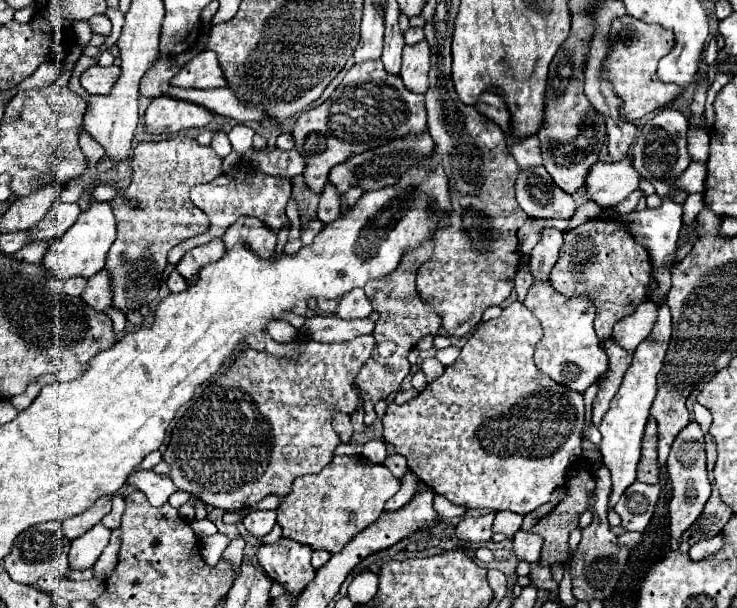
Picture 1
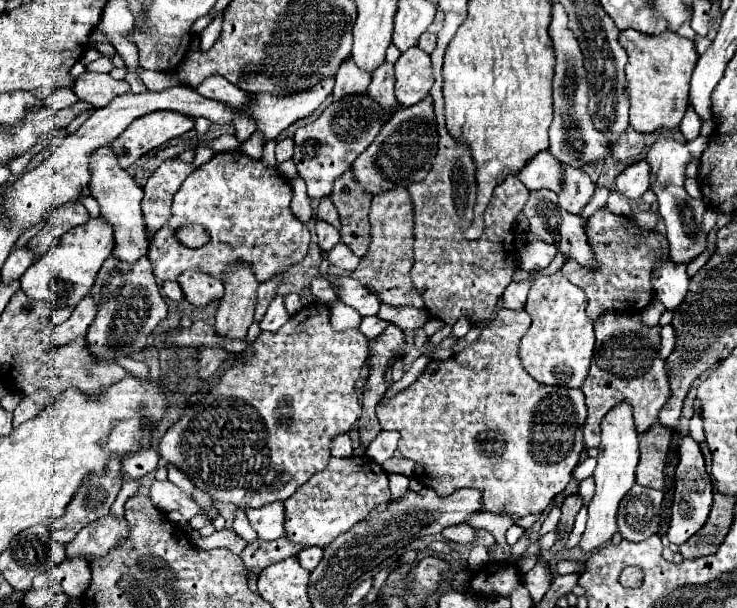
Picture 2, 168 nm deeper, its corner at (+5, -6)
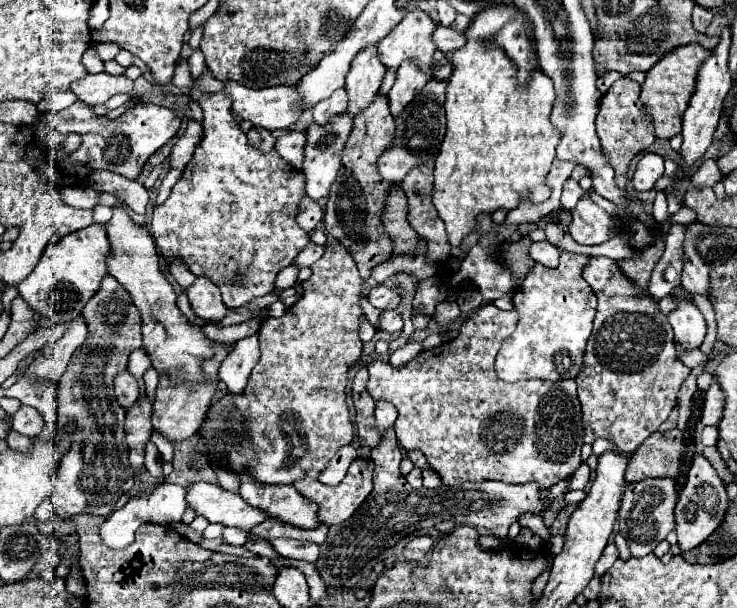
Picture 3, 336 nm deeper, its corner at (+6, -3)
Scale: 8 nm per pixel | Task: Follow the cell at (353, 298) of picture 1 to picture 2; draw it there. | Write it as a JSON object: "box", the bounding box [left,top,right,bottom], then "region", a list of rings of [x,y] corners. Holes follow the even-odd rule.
{"box":[335,274,381,316],"region":[[[345,274],[337,276],[335,288],[337,288],[339,302],[355,308],[361,316],[373,316],[379,312],[379,306],[381,306],[379,298],[373,298],[373,294],[369,294],[365,288],[361,288],[357,280],[353,280]]]}

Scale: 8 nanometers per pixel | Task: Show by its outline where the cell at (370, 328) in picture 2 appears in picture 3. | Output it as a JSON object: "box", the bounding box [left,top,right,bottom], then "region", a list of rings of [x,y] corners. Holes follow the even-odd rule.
{"box":[380,309,404,333],"region":[[[398,309],[382,311],[380,327],[382,327],[382,331],[388,331],[388,333],[398,333],[398,331],[402,331],[402,327],[404,327],[404,319],[402,319],[400,311],[398,311]]]}

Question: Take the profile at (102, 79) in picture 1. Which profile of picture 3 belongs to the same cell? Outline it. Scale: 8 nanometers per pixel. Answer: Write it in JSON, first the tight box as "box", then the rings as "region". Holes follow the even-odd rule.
{"box":[72,73,132,105],"region":[[[108,73],[98,75],[86,75],[84,79],[78,79],[72,83],[72,93],[84,101],[86,105],[100,105],[106,103],[116,93],[128,93],[132,91],[132,81],[128,77],[114,77]]]}

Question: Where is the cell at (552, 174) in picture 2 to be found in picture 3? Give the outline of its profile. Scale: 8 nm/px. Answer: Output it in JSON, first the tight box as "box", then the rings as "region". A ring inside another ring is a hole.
{"box":[562,179,586,209],"region":[[[568,179],[568,181],[564,183],[564,191],[562,191],[562,205],[564,205],[566,209],[574,209],[576,203],[578,203],[584,195],[586,195],[586,191],[580,187],[580,183],[574,181],[574,179]]]}

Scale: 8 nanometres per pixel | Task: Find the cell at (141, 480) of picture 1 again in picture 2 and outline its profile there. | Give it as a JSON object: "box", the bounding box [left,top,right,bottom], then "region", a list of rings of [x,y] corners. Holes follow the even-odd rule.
{"box":[149,480,219,520],"region":[[[153,480],[151,488],[149,488],[149,498],[153,502],[155,508],[159,508],[161,512],[171,512],[171,510],[179,510],[185,520],[191,520],[197,512],[205,512],[209,518],[215,518],[219,512],[215,508],[211,510],[203,510],[201,506],[197,506],[195,500],[187,498],[173,482],[169,480]]]}

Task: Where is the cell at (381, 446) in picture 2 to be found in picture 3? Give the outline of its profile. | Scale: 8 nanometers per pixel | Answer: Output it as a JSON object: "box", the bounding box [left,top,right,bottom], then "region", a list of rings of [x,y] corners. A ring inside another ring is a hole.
{"box":[376,399,398,433],"region":[[[380,399],[376,403],[376,421],[378,421],[380,433],[384,433],[388,427],[392,427],[394,421],[396,421],[396,417],[398,417],[398,411],[396,411],[396,407],[392,407],[390,401]]]}

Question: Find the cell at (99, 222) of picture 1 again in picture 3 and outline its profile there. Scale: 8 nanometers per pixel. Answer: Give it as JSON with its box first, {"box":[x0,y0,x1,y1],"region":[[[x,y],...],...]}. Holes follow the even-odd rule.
{"box":[18,223,110,323],"region":[[[92,223],[64,239],[52,243],[40,257],[34,271],[18,285],[24,301],[52,323],[68,323],[76,319],[84,305],[96,295],[102,279],[108,275],[106,259],[110,255],[110,241],[106,237],[106,227]]]}

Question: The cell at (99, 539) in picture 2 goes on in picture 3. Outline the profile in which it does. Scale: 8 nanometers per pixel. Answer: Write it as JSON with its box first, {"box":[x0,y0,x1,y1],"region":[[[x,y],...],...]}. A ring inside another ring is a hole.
{"box":[100,483,188,549],"region":[[[160,483],[150,495],[146,497],[132,497],[122,509],[114,511],[110,515],[108,521],[104,521],[100,525],[100,535],[102,541],[110,547],[110,549],[124,549],[134,541],[134,533],[142,523],[156,523],[156,525],[168,525],[168,527],[176,527],[182,521],[184,509],[188,507],[186,503],[186,489],[180,485],[172,485],[172,483]]]}

